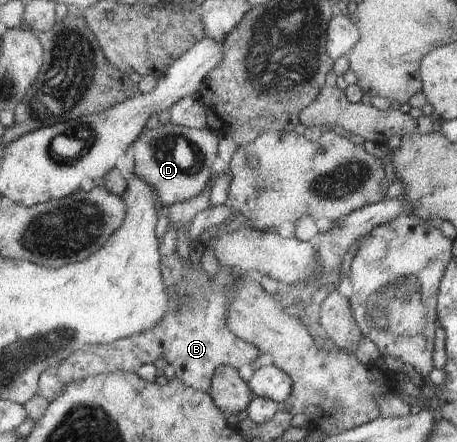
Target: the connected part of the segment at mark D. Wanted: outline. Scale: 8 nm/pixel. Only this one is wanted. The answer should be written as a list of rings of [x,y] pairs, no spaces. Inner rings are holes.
[[[167,123],[147,130],[134,143],[134,171],[155,187],[161,205],[180,204],[207,191],[214,183],[212,165],[219,157],[221,136],[210,128],[196,130]]]

